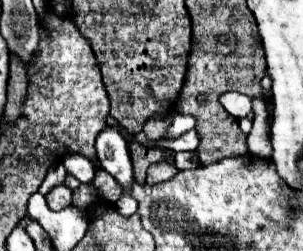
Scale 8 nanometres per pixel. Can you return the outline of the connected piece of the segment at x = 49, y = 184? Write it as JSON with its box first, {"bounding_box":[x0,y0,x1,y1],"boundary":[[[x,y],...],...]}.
{"bounding_box":[38,164,66,196],"boundary":[[[62,164],[52,166],[52,168],[48,170],[48,174],[46,174],[46,178],[44,178],[44,182],[40,185],[38,192],[45,196],[54,186],[62,184],[64,178],[66,178],[66,168],[64,168]]]}

